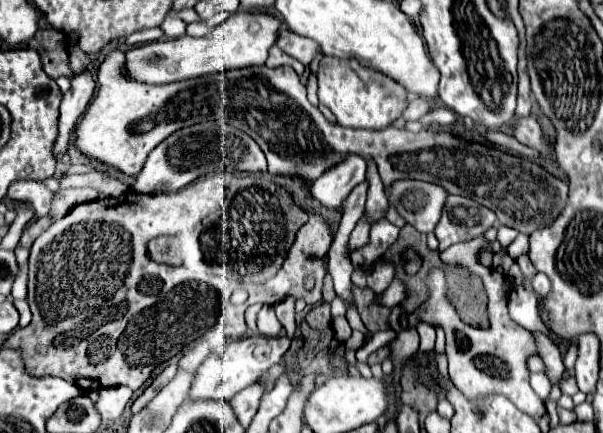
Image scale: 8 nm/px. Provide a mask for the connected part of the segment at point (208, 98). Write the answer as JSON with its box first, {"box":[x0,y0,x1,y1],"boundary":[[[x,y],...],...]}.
{"box":[75,49,569,235],"boundary":[[[117,49],[101,63],[97,73],[99,91],[77,123],[75,143],[81,153],[113,165],[127,175],[137,175],[149,151],[171,133],[203,123],[203,119],[225,119],[257,141],[269,161],[271,175],[301,179],[305,187],[307,181],[313,183],[323,171],[355,153],[377,165],[385,191],[399,179],[439,183],[447,193],[471,197],[489,207],[501,225],[525,235],[555,221],[567,203],[569,187],[563,181],[547,173],[541,165],[509,155],[493,145],[465,141],[449,131],[433,129],[411,133],[395,127],[383,131],[339,127],[339,123],[327,121],[325,115],[309,103],[305,87],[293,67],[245,67],[179,83],[149,85],[129,79],[127,71],[123,71],[123,59],[123,51]]]}

